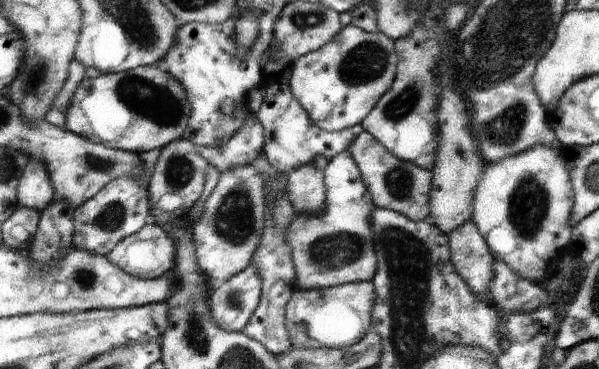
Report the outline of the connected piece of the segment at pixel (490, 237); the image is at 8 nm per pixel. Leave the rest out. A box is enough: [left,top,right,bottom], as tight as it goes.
[472,146,575,282]

